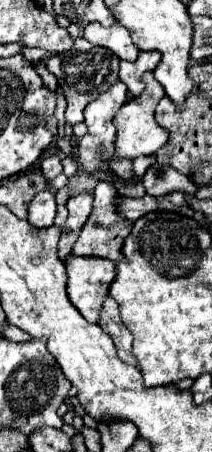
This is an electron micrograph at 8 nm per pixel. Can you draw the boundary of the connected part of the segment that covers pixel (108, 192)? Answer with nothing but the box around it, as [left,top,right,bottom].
[73,182,133,264]

